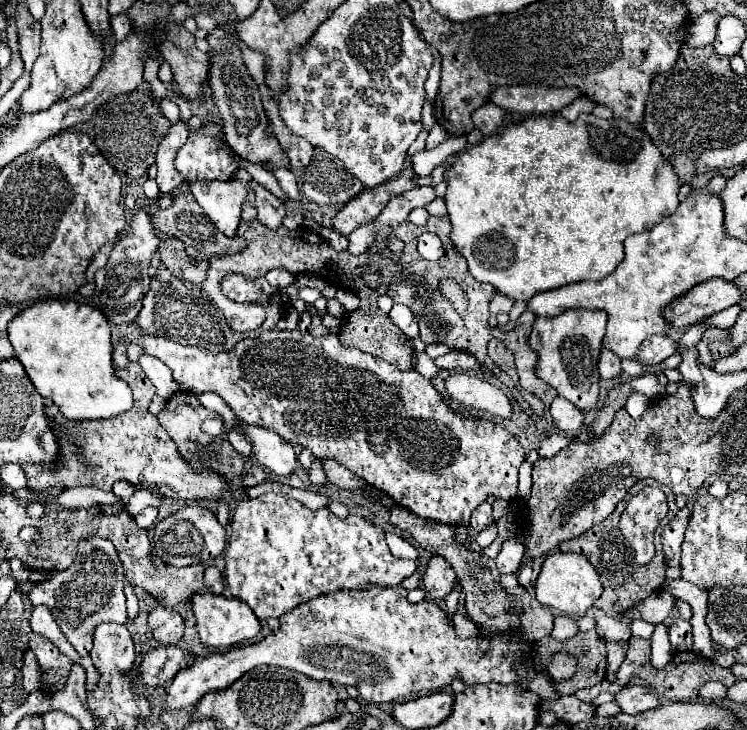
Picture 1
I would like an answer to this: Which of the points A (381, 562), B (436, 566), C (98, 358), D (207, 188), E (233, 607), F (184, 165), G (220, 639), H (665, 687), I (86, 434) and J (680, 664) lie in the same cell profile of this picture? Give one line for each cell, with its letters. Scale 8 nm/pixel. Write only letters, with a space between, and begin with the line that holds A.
A
B
C
D
E G
F
H J
I

